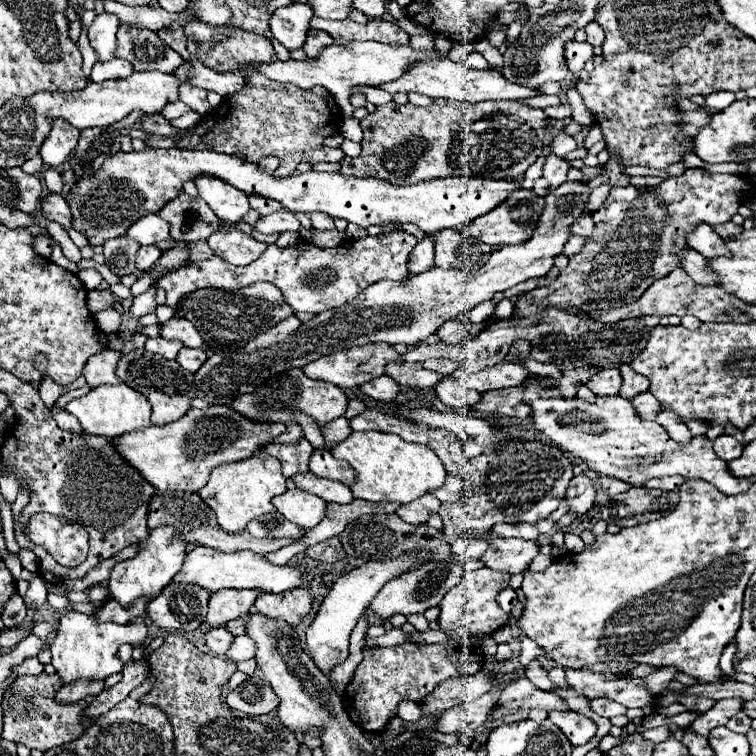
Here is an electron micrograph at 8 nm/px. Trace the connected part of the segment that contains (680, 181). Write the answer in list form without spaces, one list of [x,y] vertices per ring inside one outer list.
[[[689,168],[659,186],[635,188],[629,184],[611,188],[603,206],[591,214],[595,230],[585,238],[581,252],[569,258],[569,264],[551,284],[521,294],[515,302],[515,316],[527,316],[529,324],[537,324],[537,310],[547,306],[559,310],[575,306],[599,314],[637,300],[657,278],[681,266],[681,252],[689,250],[687,234],[697,224],[717,226],[729,222],[743,204],[743,196],[753,194],[753,190],[743,176],[709,174],[703,168]]]

